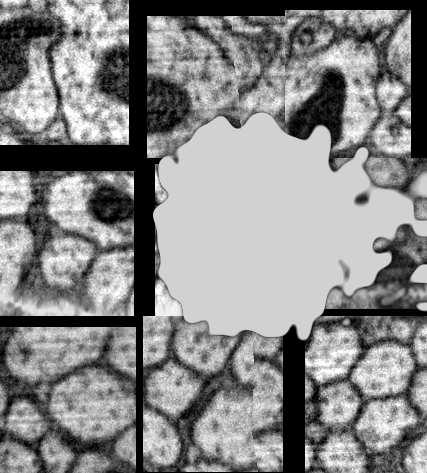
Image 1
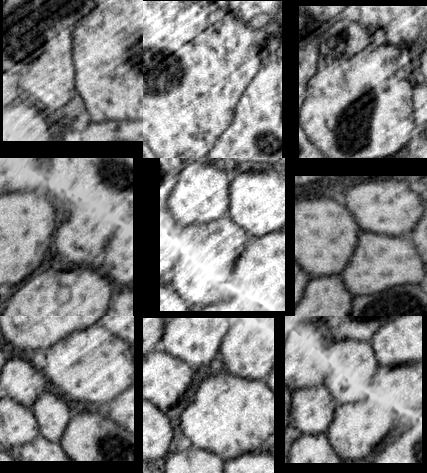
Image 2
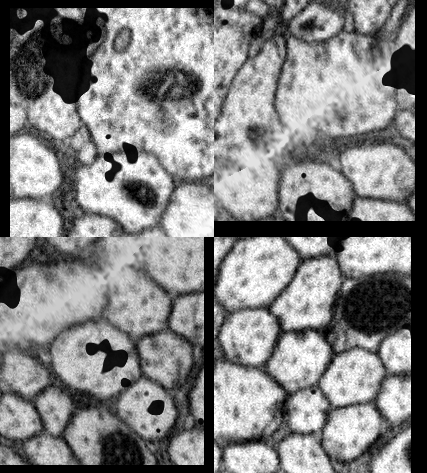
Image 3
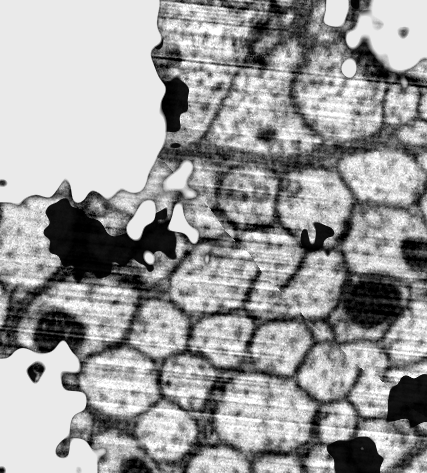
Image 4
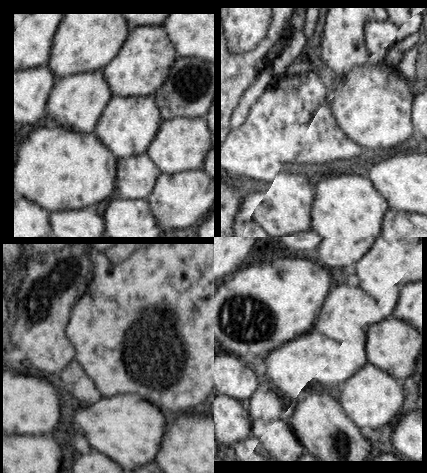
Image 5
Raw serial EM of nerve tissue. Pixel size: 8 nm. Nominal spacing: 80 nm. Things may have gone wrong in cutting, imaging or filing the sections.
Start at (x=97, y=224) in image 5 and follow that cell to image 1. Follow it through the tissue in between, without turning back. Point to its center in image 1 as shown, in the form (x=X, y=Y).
(x=271, y=454)

